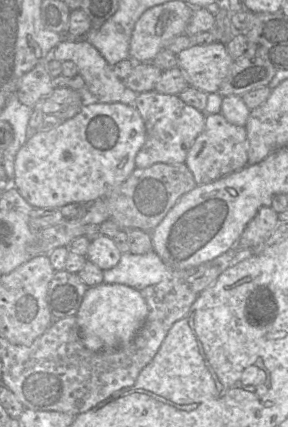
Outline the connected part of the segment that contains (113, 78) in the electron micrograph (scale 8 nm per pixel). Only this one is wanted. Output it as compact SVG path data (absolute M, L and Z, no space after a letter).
M65 40L57 44L57 46L49 55L47 62L51 59L63 61L72 61L78 68L78 74L82 76L85 81L85 92L89 100L94 100L100 103L123 103L127 105L134 105L138 93L126 87L121 79L114 73L112 66L110 66L100 52L87 40Z

